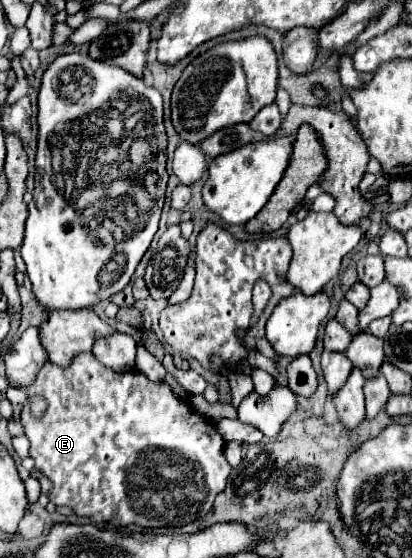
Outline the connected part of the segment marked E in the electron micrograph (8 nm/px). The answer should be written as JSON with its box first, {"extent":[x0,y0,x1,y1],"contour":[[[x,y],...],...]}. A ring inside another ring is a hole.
{"extent":[22,353,232,529],"contour":[[[80,353],[72,361],[72,365],[66,367],[66,369],[62,369],[62,367],[48,361],[40,369],[40,373],[38,373],[38,377],[34,381],[34,387],[28,389],[28,395],[30,397],[40,395],[48,403],[42,417],[34,417],[30,413],[30,407],[26,405],[24,411],[22,411],[22,425],[24,425],[26,437],[30,441],[30,457],[36,461],[36,469],[40,469],[54,485],[50,495],[48,495],[54,505],[66,505],[66,507],[74,509],[76,515],[80,515],[80,517],[100,515],[102,521],[112,525],[112,527],[126,527],[130,523],[140,525],[140,527],[150,527],[150,529],[154,529],[154,527],[182,527],[182,525],[188,525],[188,523],[192,523],[196,519],[202,519],[210,511],[210,507],[214,503],[214,497],[218,493],[222,493],[224,487],[226,487],[226,479],[228,479],[232,467],[228,465],[228,461],[224,457],[224,439],[216,431],[214,423],[210,423],[204,415],[196,413],[186,401],[180,401],[176,395],[172,395],[170,387],[164,381],[154,383],[154,381],[146,379],[140,371],[116,373],[116,371],[104,367],[100,361],[96,361],[92,353]]]}

